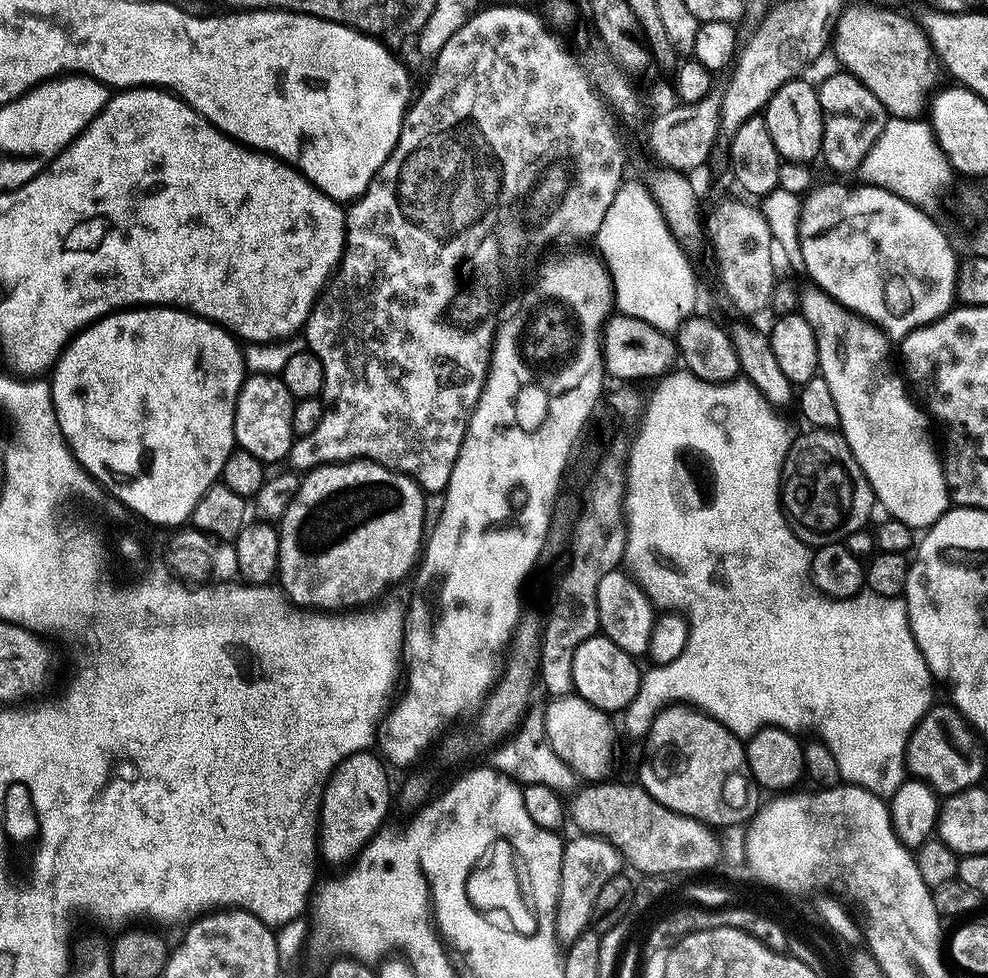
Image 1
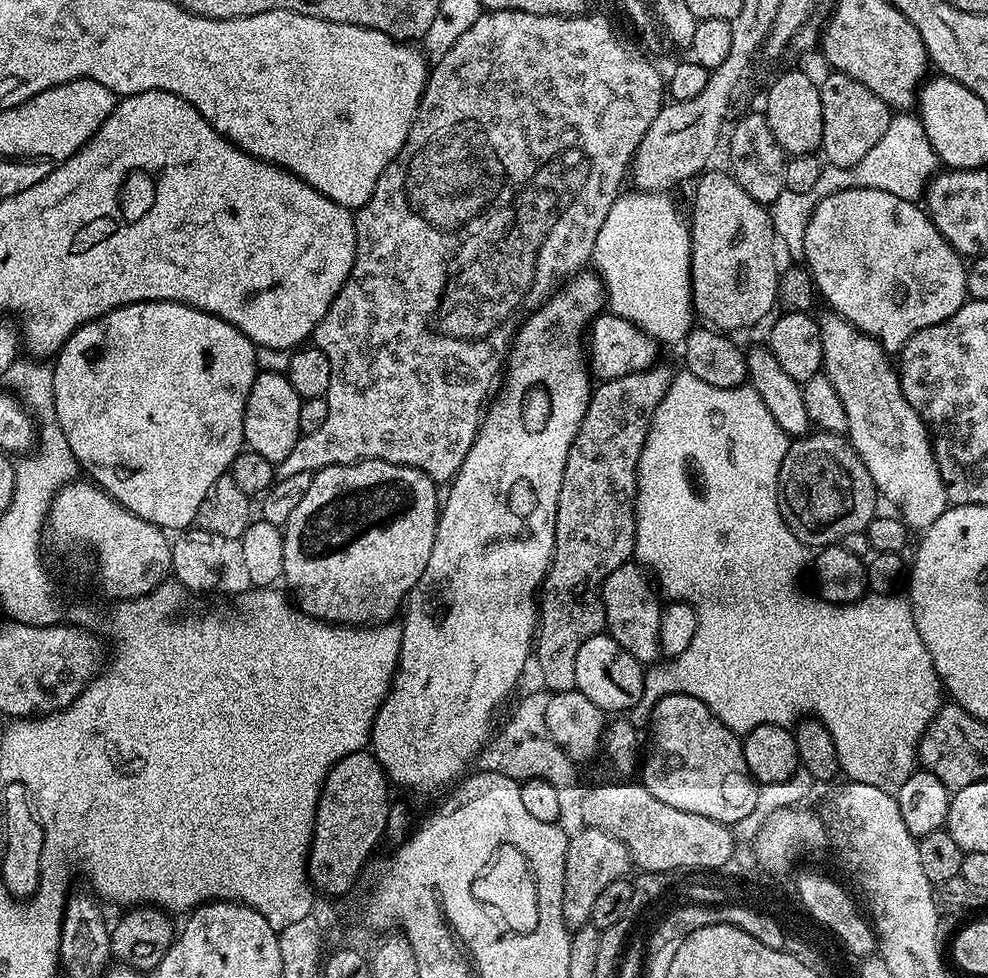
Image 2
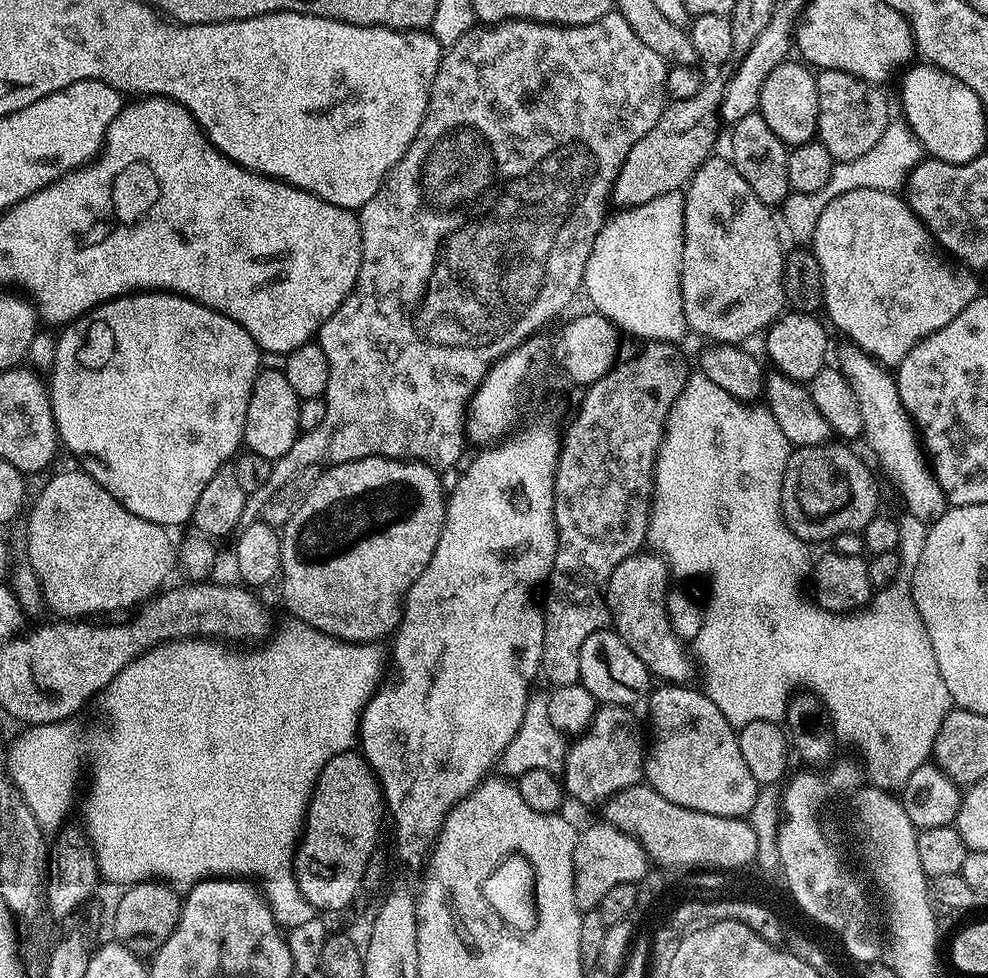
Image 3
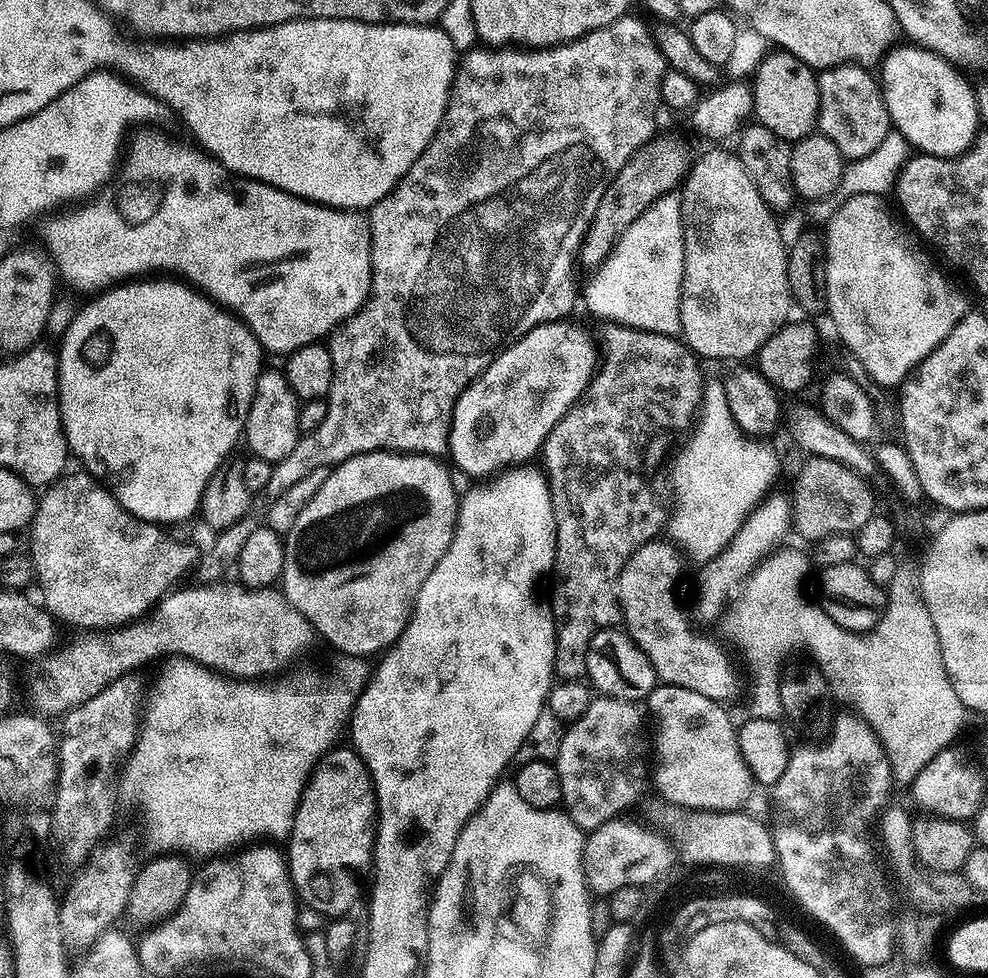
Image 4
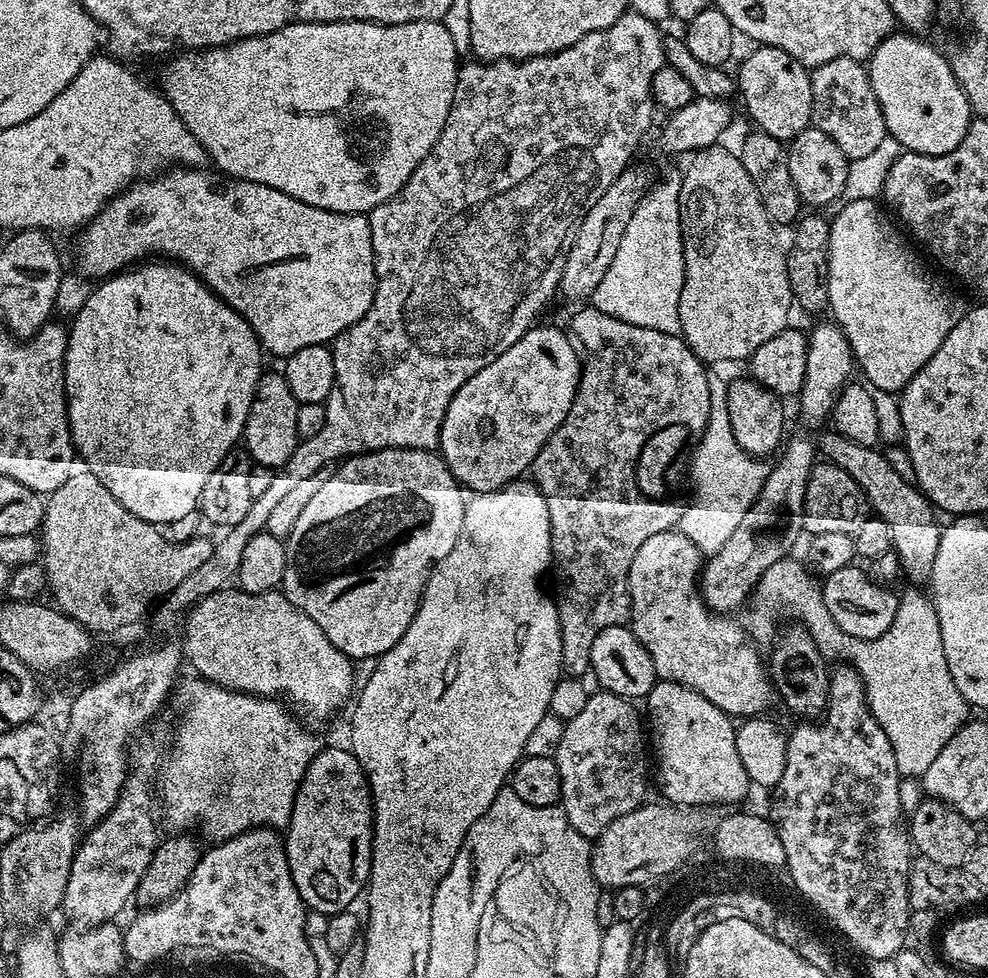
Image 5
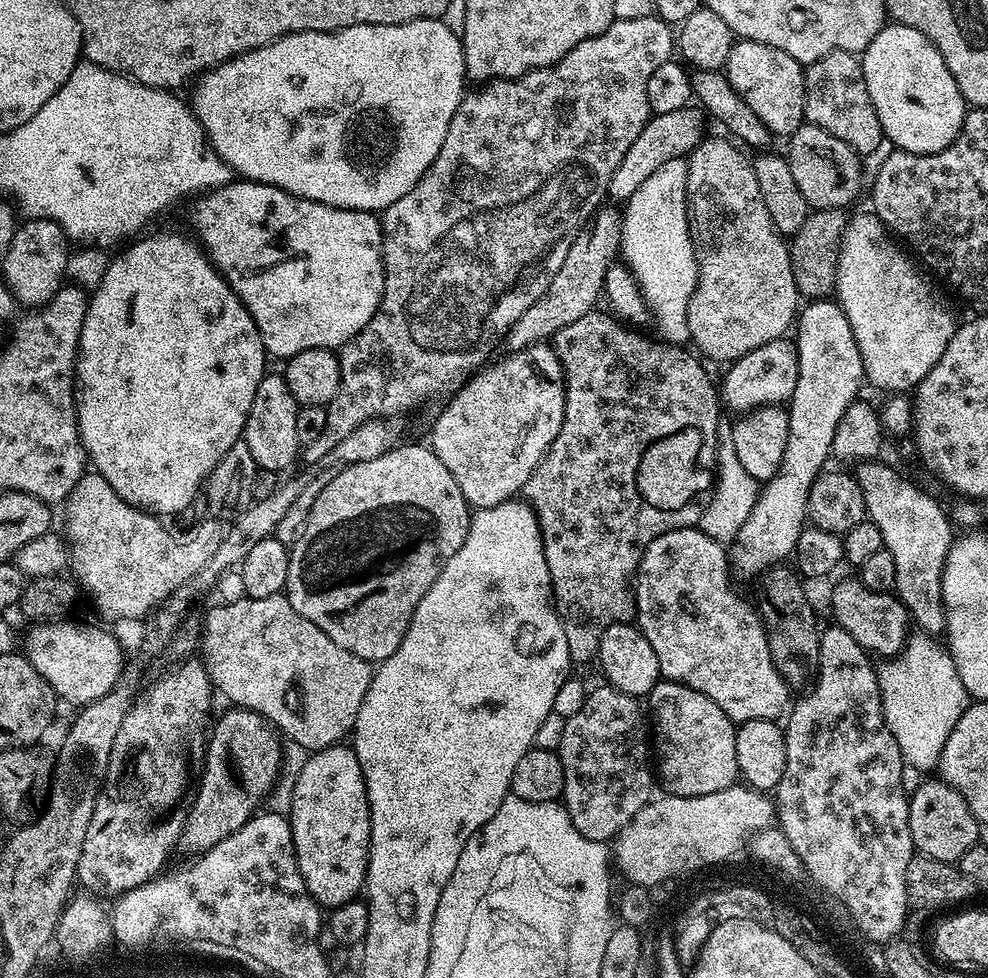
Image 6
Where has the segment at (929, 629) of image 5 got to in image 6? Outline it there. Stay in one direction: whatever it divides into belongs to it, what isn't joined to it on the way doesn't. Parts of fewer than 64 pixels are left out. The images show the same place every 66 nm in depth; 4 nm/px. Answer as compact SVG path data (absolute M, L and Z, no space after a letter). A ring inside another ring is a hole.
M932 634L909 635L904 641L903 647L891 658L885 659L879 665L880 677L880 701L884 707L884 721L894 734L894 742L898 742L898 750L902 754L905 765L909 769L917 768L924 772L927 768L935 769L940 763L942 746L946 746L946 738L954 730L958 718L968 709L970 697L966 686L962 686L962 678L958 678L958 670L954 666L952 653L943 643L940 644Z

